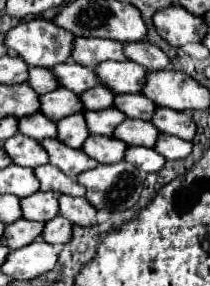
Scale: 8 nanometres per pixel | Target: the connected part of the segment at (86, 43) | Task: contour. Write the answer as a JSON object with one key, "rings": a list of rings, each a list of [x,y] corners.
{"rings":[[[75,38],[71,58],[87,68],[97,68],[105,60],[125,60],[123,44],[101,38]]]}

